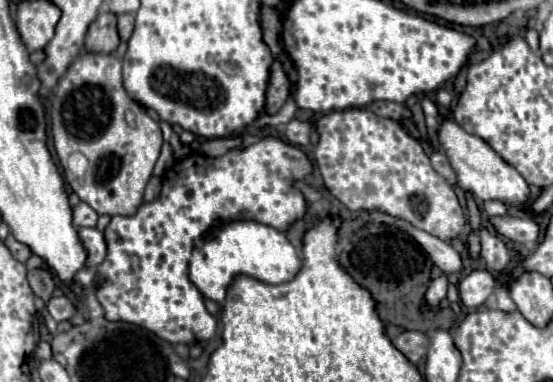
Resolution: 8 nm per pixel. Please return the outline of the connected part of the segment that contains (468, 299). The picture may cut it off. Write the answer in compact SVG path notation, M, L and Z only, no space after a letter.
M473 270L459 284L459 298L467 308L481 306L495 288L495 276L489 270Z

